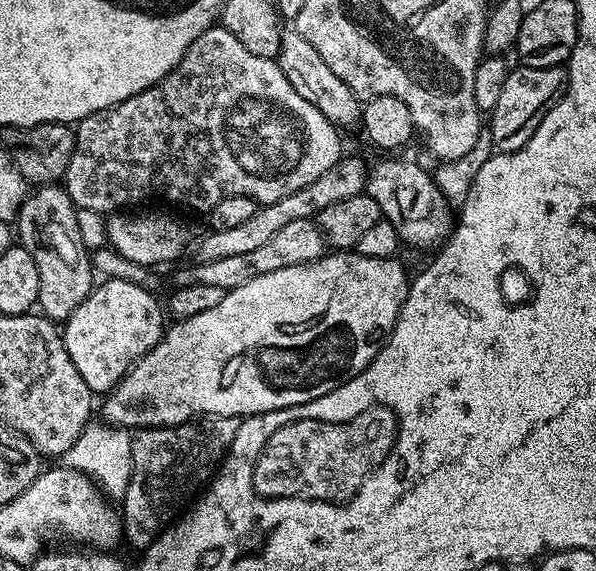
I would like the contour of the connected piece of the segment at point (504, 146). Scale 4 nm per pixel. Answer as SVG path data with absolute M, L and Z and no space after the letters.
M516 65L509 70L506 85L502 85L502 93L498 96L498 105L490 112L492 130L490 136L493 148L497 152L517 151L530 141L534 129L558 105L558 101L568 90L568 72L559 67L526 67Z

